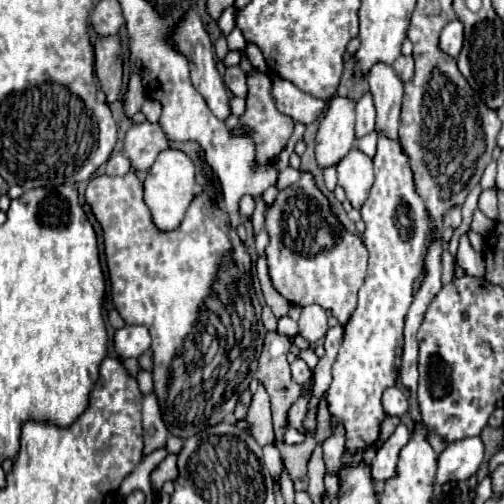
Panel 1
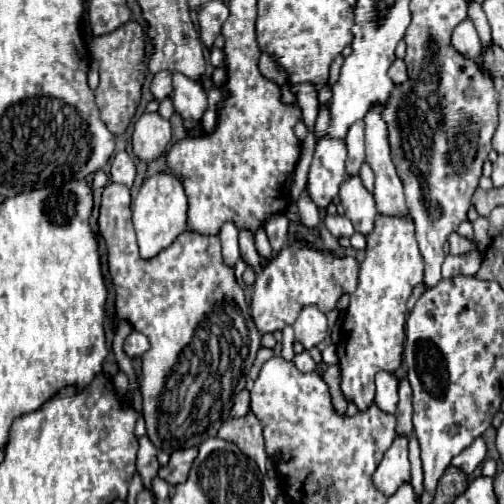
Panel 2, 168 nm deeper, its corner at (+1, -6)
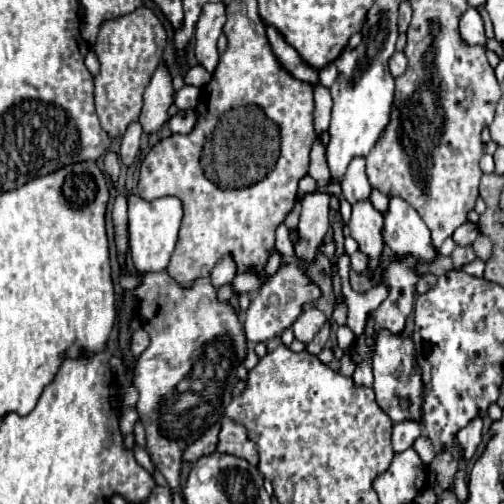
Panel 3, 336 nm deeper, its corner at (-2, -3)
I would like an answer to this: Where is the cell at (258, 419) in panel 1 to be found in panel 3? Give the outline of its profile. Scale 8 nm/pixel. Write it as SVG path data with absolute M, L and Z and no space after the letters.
M226 417L220 421L220 441L216 451L246 459L248 463L258 463L254 455L254 445L250 443L246 429L238 427L238 423L230 423L230 419Z

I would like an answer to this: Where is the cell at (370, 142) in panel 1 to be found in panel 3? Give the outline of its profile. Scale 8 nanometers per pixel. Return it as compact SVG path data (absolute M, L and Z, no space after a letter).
M372 189L370 203L374 205L374 209L376 209L376 211L380 211L382 215L386 215L386 211L388 211L388 197L386 197L386 195L382 195L380 191L374 191L374 189Z

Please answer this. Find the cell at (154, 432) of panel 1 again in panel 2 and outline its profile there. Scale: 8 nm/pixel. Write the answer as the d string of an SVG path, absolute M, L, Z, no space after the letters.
M141 436L139 438L139 454L137 454L137 472L143 480L143 486L147 490L151 490L151 482L153 478L157 476L157 470L159 470L159 462L157 462L157 448L155 444L147 438L147 436Z

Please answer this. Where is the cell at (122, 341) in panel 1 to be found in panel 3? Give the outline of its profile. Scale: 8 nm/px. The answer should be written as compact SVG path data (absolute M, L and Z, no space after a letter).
M138 329L138 331L132 335L132 345L130 345L132 355L134 355L134 357L138 357L138 355L148 347L148 343L150 343L148 333L146 333L144 329Z

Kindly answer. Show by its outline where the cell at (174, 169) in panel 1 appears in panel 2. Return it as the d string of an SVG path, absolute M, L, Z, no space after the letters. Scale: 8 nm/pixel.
M157 172L149 176L141 190L133 200L133 224L137 232L139 252L143 258L151 258L159 254L159 250L167 248L181 232L189 228L187 224L187 196L183 184L177 174L171 172Z

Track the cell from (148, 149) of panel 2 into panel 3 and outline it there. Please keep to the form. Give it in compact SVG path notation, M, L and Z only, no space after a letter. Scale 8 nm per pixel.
M160 65L144 93L144 109L140 115L140 123L146 133L156 133L168 121L168 107L172 103L174 103L172 75L166 65Z

